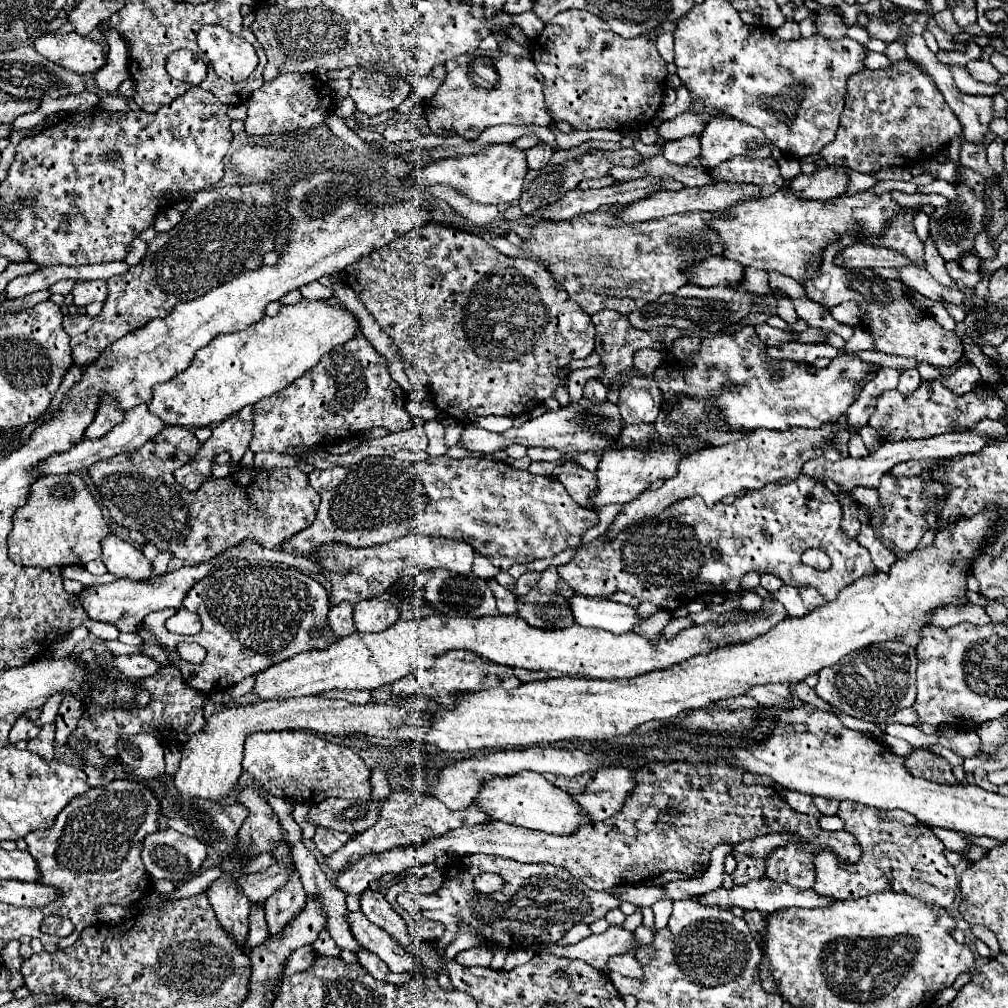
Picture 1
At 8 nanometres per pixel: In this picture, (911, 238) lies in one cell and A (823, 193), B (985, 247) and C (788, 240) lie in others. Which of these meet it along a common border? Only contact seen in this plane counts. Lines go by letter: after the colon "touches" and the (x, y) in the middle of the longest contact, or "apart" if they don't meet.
A: apart
B: apart
C: touches (886, 226)

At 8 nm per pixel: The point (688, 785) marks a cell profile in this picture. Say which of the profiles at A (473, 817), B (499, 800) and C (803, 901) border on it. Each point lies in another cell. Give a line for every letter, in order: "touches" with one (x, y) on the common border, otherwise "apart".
A: touches (413, 845)
B: touches (538, 829)
C: touches (787, 883)

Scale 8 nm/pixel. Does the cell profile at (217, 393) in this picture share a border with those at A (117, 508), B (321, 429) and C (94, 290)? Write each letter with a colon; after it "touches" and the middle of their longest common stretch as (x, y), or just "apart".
A: touches (175, 425)
B: touches (307, 371)
C: apart

